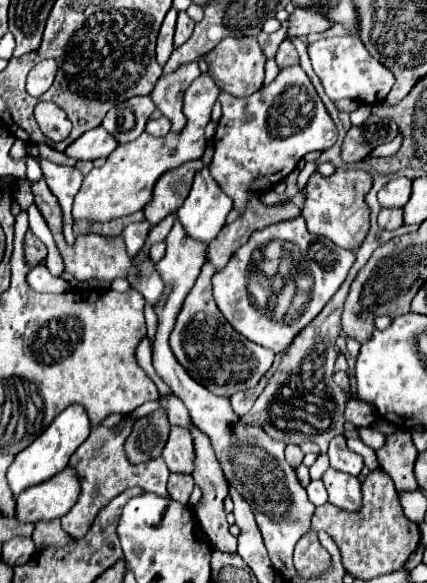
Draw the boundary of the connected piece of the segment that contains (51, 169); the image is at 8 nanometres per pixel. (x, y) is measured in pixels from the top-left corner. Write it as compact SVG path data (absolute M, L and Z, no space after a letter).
M28 146L26 154L30 156L36 156L42 164L42 172L46 176L46 182L52 190L52 194L58 198L60 206L62 206L62 216L64 216L64 228L62 228L62 234L64 234L64 240L68 246L74 246L76 242L76 236L72 232L72 198L76 196L80 184L82 184L82 174L76 170L76 168L68 168L68 166L58 166L58 164L52 164L50 160L44 160L38 156L38 150L36 146Z

